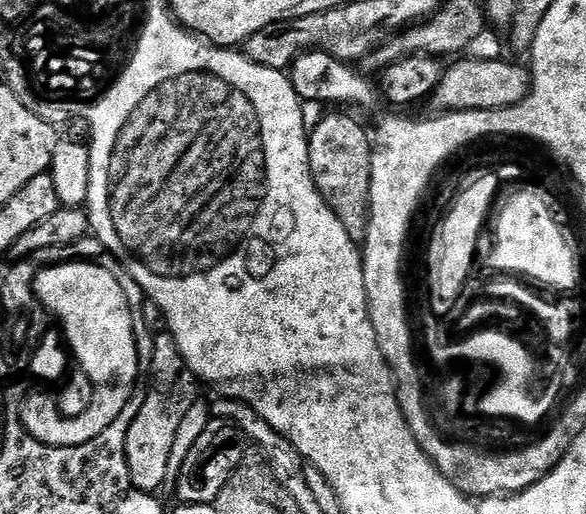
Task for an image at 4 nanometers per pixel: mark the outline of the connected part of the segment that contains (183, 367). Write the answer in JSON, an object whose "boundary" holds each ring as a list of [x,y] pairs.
{"boundary":[[[169,333],[155,334],[148,367],[150,392],[147,393],[146,400],[141,400],[136,417],[128,429],[126,460],[130,481],[136,485],[136,489],[158,493],[165,485],[166,478],[172,475],[172,441],[176,441],[176,428],[179,427],[180,421],[184,421],[188,409],[192,409],[192,405],[199,402],[200,383],[184,361],[180,345],[176,345],[176,341]]]}

